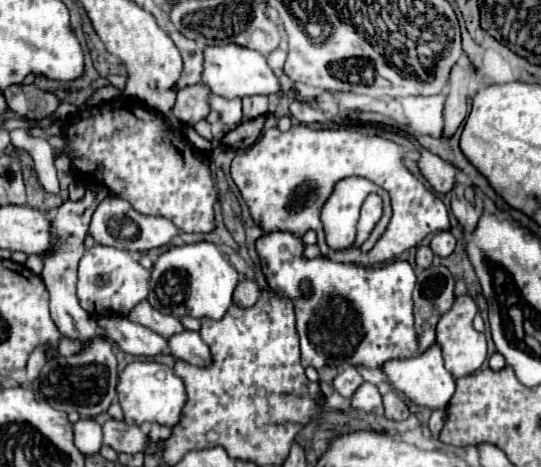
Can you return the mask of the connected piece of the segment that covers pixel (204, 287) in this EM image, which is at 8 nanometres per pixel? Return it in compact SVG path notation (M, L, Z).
M195 242L169 248L159 256L151 270L151 294L149 302L161 314L213 318L219 320L233 304L233 292L239 282L237 270L211 242Z

